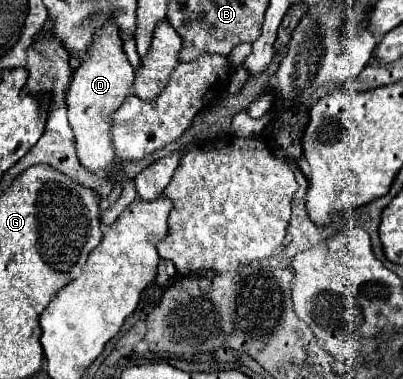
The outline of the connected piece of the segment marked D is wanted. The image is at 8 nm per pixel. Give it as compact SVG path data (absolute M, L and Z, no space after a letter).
M107 23L101 35L95 37L95 45L91 45L91 55L73 71L73 81L67 91L69 125L75 133L77 157L79 163L91 173L107 171L115 163L115 151L111 143L111 117L127 99L133 79L135 71L123 51L123 43L119 43L115 25Z

